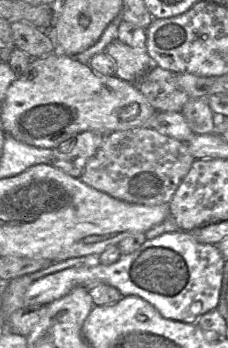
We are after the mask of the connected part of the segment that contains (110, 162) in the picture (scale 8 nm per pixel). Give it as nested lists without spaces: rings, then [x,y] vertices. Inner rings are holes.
[[[136,127],[107,135],[80,179],[128,203],[148,206],[168,204],[194,161],[186,142],[153,127]]]

